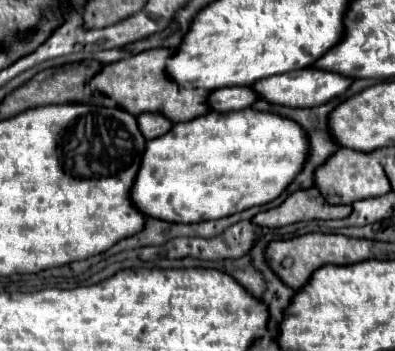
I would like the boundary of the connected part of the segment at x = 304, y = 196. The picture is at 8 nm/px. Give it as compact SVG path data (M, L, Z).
M317 188L297 190L293 192L281 206L259 212L253 222L259 226L281 228L287 224L295 224L301 220L331 220L331 218L347 218L351 214L351 206L333 206L327 204Z

